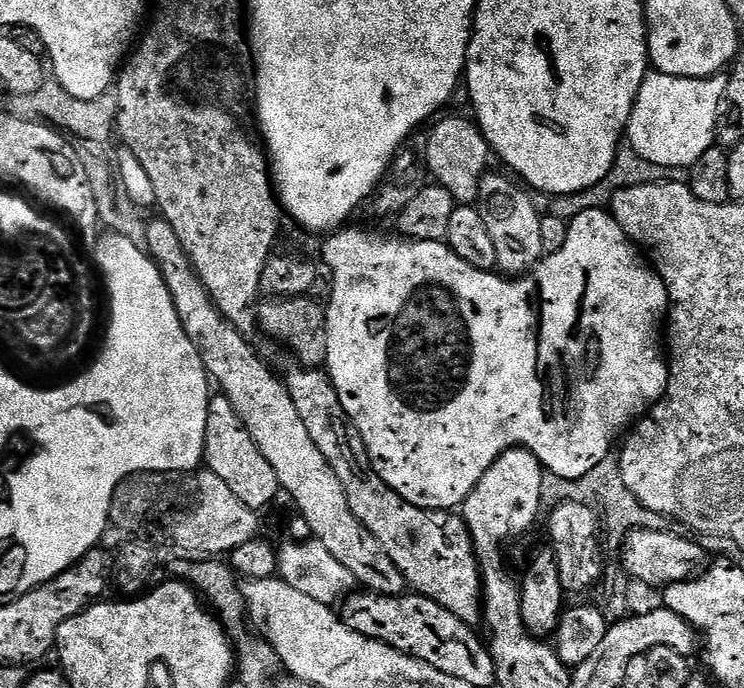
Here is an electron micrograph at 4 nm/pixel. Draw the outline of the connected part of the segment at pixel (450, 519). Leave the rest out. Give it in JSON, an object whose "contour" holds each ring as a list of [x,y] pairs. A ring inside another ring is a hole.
{"contour":[[[295,367],[283,373],[284,385],[290,398],[294,398],[294,407],[306,430],[310,430],[310,438],[314,438],[318,450],[326,454],[326,462],[330,462],[334,474],[338,474],[354,518],[382,542],[382,550],[386,550],[390,562],[402,570],[404,583],[413,593],[438,602],[438,606],[450,610],[450,614],[462,622],[479,625],[484,619],[484,577],[463,515],[452,510],[419,508],[390,490],[372,469],[372,459],[368,457],[360,431],[352,425],[346,410],[342,410],[338,390],[334,390],[327,371]]]}

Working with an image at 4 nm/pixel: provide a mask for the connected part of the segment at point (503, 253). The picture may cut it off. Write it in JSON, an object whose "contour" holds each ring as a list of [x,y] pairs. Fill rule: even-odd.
{"contour":[[[486,174],[482,178],[478,207],[482,222],[486,222],[486,230],[494,241],[496,268],[509,277],[519,278],[531,272],[545,255],[540,233],[542,213],[536,209],[536,200],[528,197],[529,193],[515,179],[492,175]]]}

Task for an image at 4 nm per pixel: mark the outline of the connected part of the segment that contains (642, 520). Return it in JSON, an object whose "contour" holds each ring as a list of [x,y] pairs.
{"contour":[[[615,455],[608,456],[602,462],[598,462],[598,466],[594,466],[594,470],[590,470],[590,474],[582,474],[582,478],[577,480],[566,482],[561,476],[545,475],[540,495],[541,505],[545,509],[551,510],[565,500],[573,500],[595,508],[601,525],[607,531],[609,528],[617,538],[623,538],[634,530],[670,532],[674,528],[673,521],[669,520],[667,516],[642,506],[642,502],[638,502],[638,498],[634,498],[634,494],[630,494],[630,490],[626,490],[626,482],[622,482],[622,474],[620,473],[620,462]]]}

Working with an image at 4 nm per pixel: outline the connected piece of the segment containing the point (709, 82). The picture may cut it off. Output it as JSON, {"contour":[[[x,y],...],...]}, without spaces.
{"contour":[[[650,70],[639,88],[625,129],[627,145],[648,162],[686,170],[715,145],[717,107],[724,97],[727,77],[680,79]]]}

